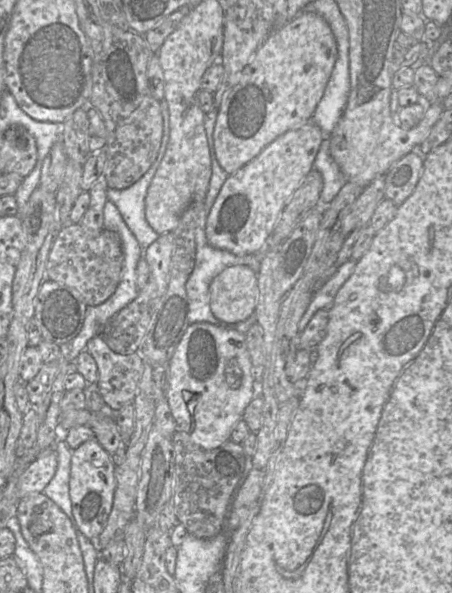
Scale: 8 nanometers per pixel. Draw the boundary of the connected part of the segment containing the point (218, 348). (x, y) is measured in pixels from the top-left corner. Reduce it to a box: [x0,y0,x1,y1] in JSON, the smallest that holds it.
[165,322,255,450]

